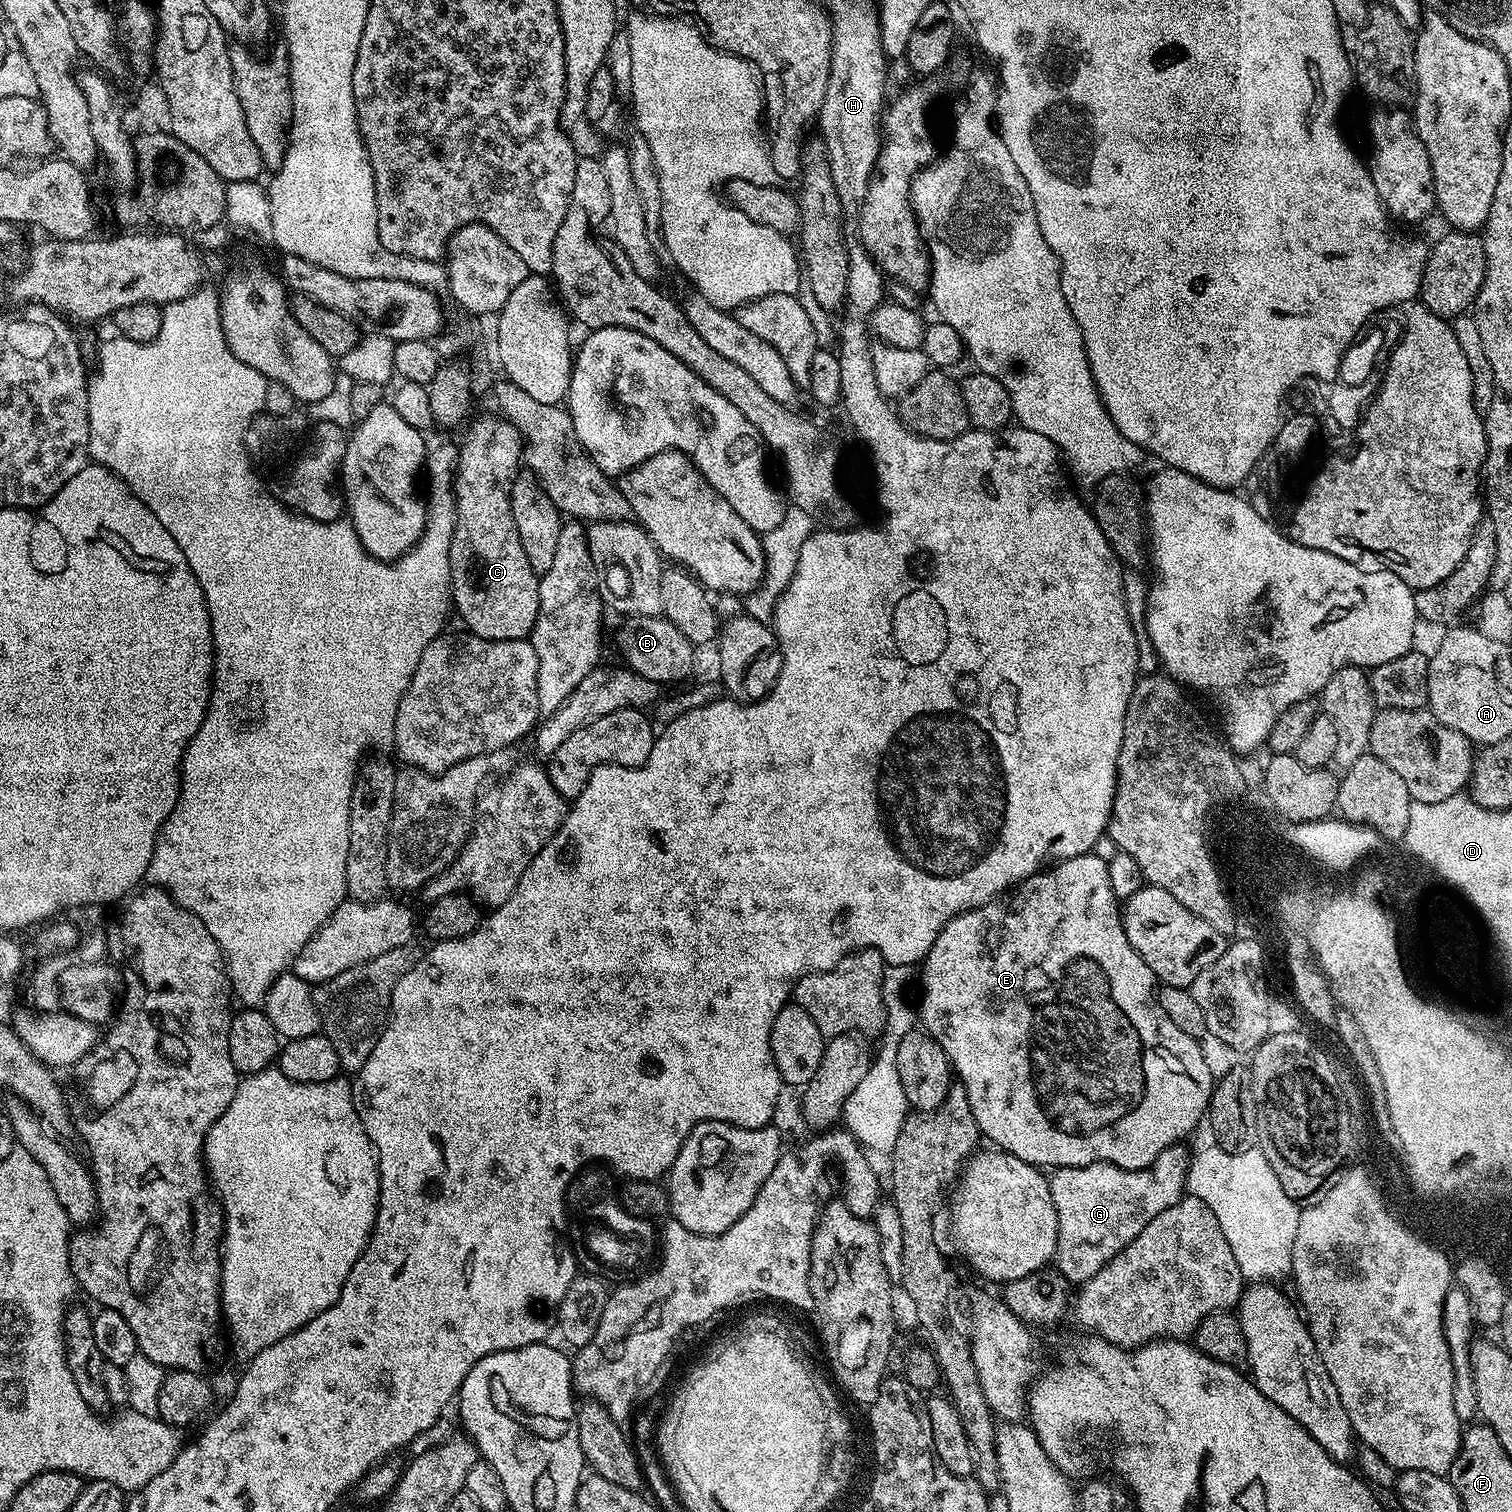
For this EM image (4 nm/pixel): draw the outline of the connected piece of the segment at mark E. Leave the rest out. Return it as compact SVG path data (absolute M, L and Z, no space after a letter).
M1090 851L1069 860L1060 860L1057 865L1052 873L1047 870L1035 872L1011 890L1001 892L982 906L960 912L953 920L946 922L938 938L934 938L934 946L930 946L924 955L919 969L921 972L918 972L918 1020L923 1031L936 1039L952 1063L953 1073L966 1090L966 1098L970 1098L970 1110L974 1110L974 1122L978 1122L981 1137L985 1141L993 1140L999 1151L1014 1154L1022 1158L1022 1162L1035 1164L1041 1170L1091 1164L1113 1164L1122 1170L1151 1168L1162 1150L1171 1144L1187 1141L1187 1136L1202 1124L1214 1087L1212 1068L1200 1049L1201 1041L1190 1038L1190 1034L1182 1034L1182 1030L1178 1030L1178 1026L1166 1018L1162 1006L1157 1002L1156 976L1150 966L1146 966L1138 950L1130 946L1130 938L1126 938L1122 904L1110 886L1108 862Z

